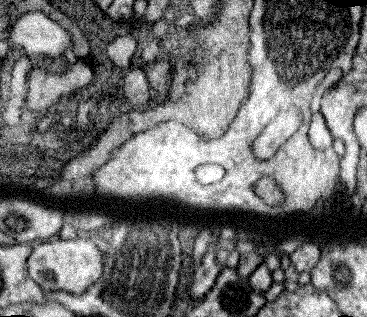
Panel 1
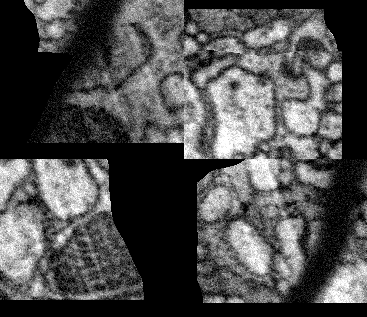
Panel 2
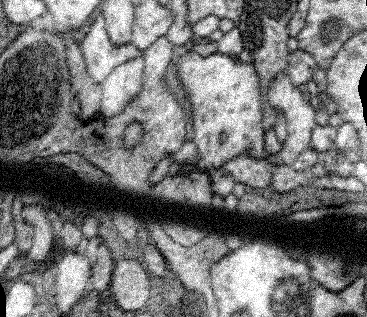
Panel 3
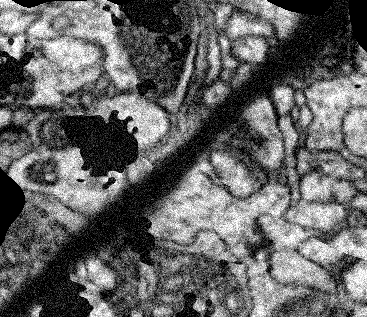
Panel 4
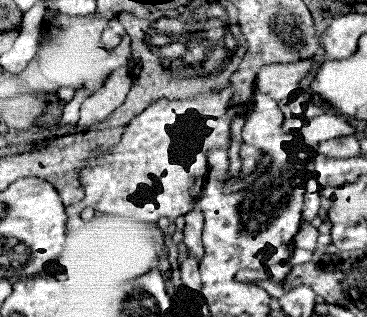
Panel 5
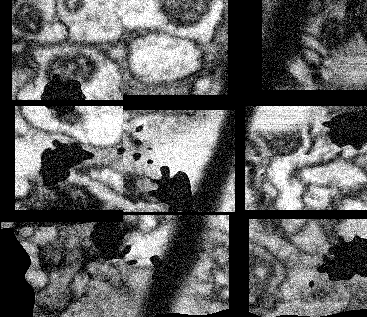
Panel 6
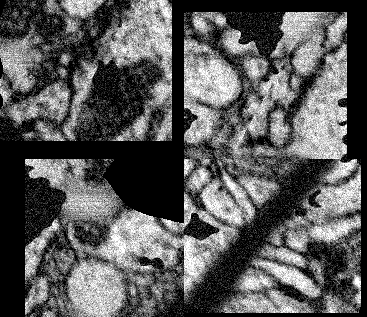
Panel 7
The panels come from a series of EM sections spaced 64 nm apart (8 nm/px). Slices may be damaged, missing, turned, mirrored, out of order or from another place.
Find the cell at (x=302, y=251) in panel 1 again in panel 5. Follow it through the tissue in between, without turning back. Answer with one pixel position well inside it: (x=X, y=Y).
(x=299, y=303)

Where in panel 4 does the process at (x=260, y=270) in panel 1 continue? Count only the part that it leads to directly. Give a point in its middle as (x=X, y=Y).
(x=251, y=50)

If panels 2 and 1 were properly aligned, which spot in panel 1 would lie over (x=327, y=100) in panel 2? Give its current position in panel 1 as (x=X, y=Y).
(x=284, y=255)

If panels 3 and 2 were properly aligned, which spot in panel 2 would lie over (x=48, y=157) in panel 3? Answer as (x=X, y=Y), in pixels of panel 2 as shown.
(x=91, y=94)

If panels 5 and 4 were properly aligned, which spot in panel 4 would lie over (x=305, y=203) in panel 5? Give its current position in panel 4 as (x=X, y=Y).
(x=287, y=136)

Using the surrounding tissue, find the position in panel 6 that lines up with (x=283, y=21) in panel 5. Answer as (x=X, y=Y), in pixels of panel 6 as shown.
(x=324, y=293)

